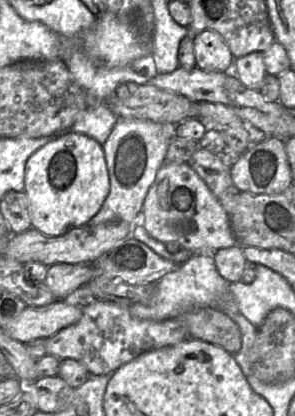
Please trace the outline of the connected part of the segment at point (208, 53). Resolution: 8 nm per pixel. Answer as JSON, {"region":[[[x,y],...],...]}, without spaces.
{"region":[[[212,30],[192,34],[196,66],[207,72],[229,73],[235,58],[222,36]]]}

